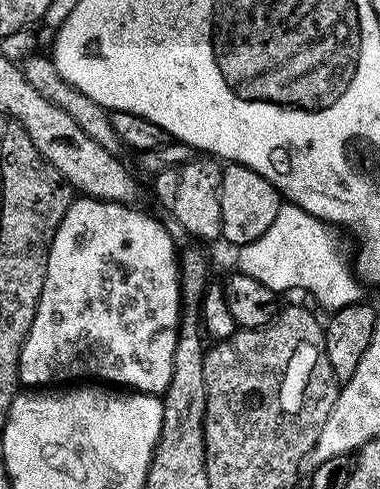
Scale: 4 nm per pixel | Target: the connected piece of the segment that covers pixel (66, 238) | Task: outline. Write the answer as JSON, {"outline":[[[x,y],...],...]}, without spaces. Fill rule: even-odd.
{"outline":[[[82,196],[71,203],[64,214],[60,226],[56,230],[56,238],[52,238],[52,246],[48,254],[48,266],[44,278],[44,294],[40,294],[40,306],[36,314],[36,322],[32,322],[32,330],[28,330],[28,338],[22,347],[18,359],[18,379],[26,386],[58,386],[61,380],[66,382],[105,382],[110,386],[121,386],[135,392],[165,394],[168,382],[172,382],[172,370],[176,358],[176,342],[178,341],[178,325],[182,319],[182,287],[178,281],[180,275],[180,252],[174,249],[174,240],[170,232],[154,216],[141,212],[138,206],[117,204],[111,200],[93,200],[90,196]]]}

